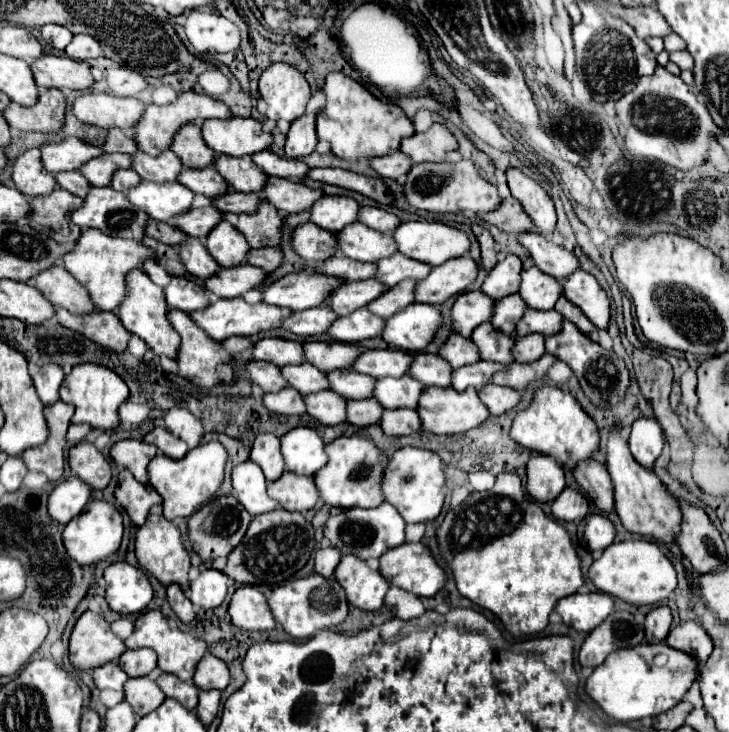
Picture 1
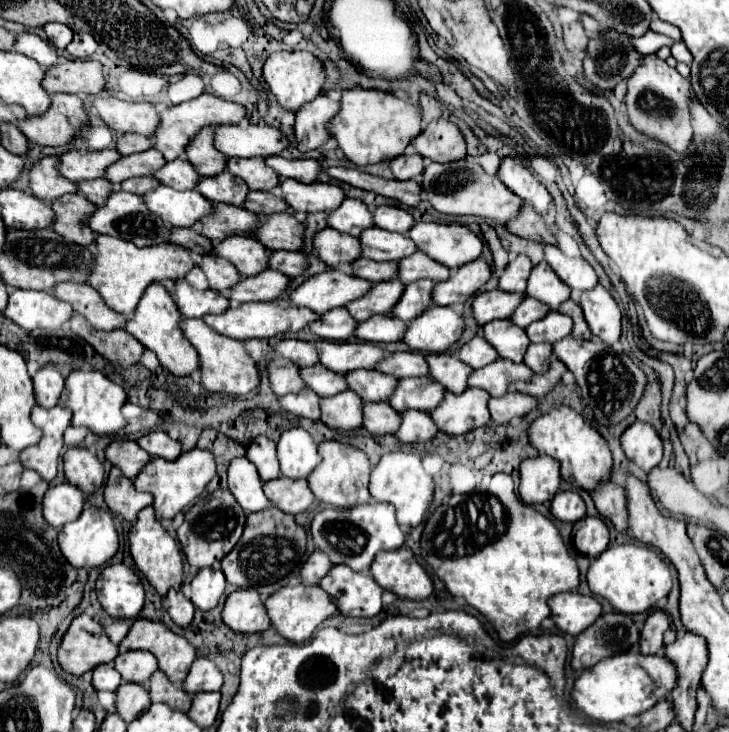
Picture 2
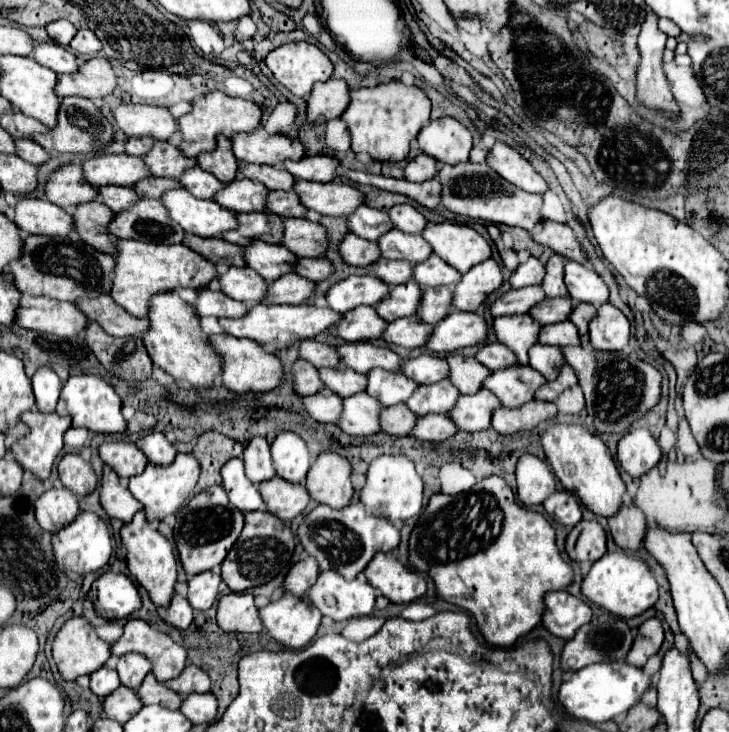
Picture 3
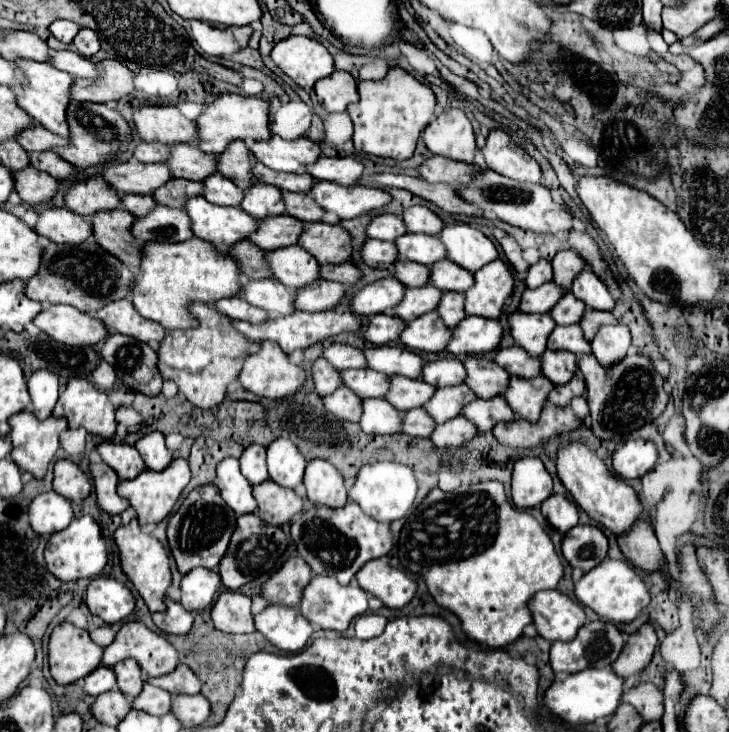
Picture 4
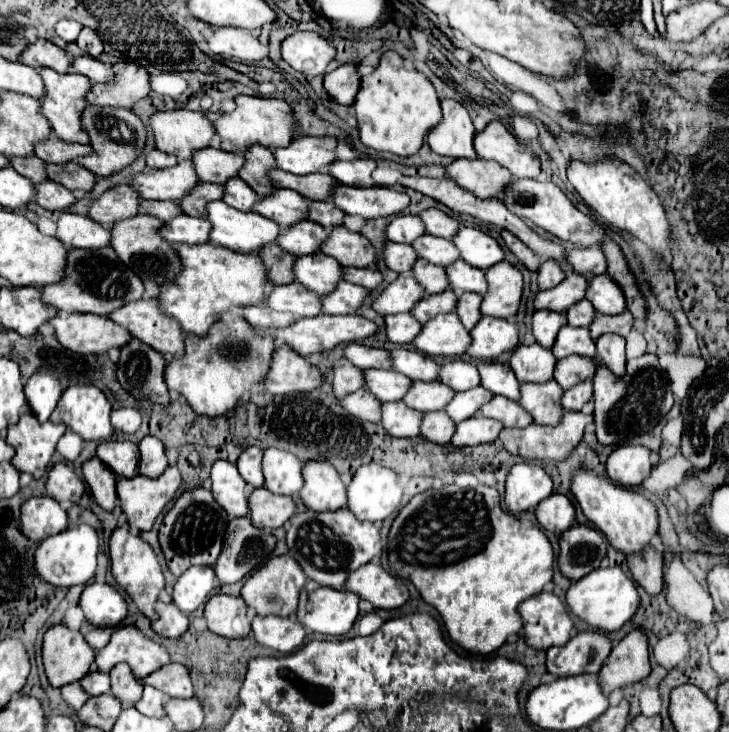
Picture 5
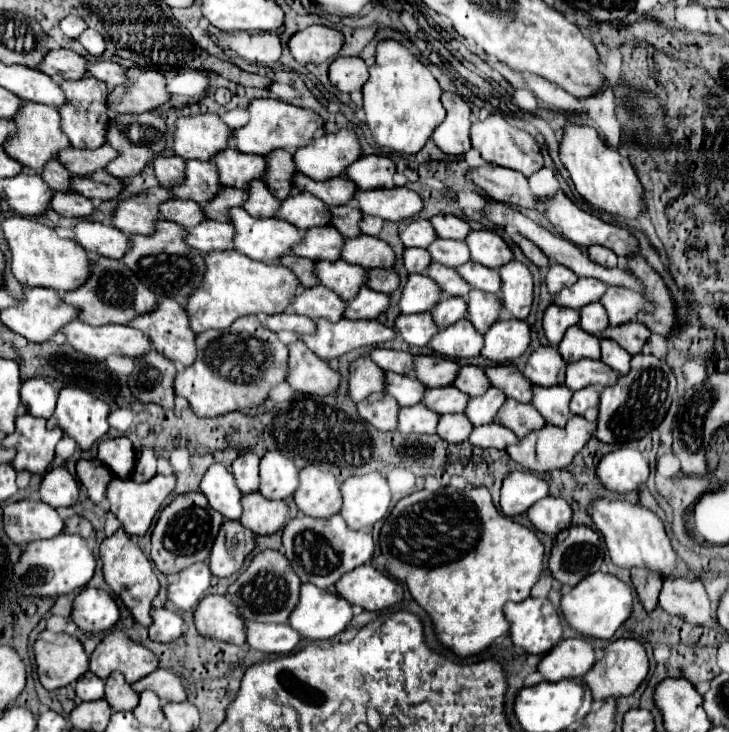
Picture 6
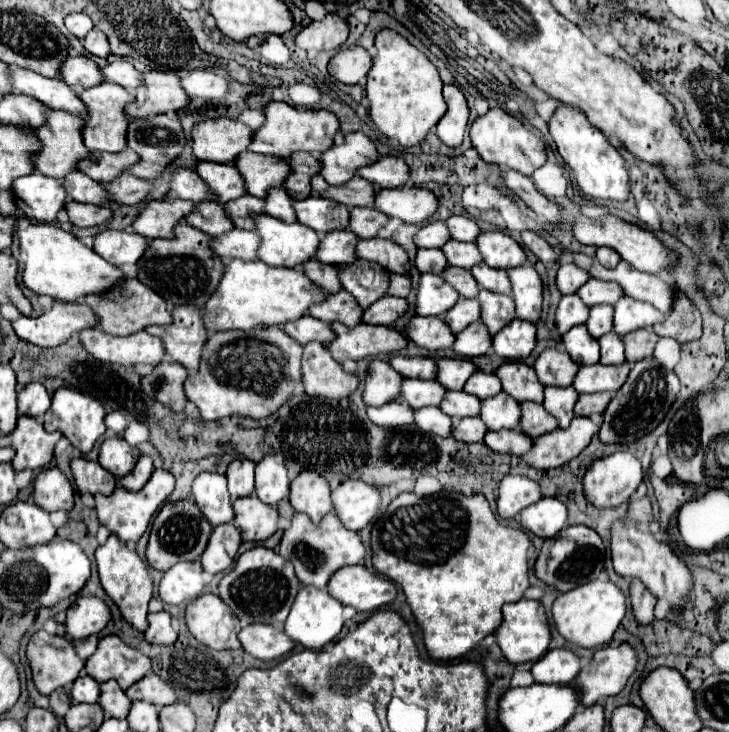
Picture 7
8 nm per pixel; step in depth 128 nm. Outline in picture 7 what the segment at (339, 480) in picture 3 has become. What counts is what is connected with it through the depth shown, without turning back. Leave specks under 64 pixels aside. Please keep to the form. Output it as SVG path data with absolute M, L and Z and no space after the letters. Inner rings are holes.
M302 470L290 484L290 504L296 512L304 512L312 522L320 522L332 512L328 482L318 472Z

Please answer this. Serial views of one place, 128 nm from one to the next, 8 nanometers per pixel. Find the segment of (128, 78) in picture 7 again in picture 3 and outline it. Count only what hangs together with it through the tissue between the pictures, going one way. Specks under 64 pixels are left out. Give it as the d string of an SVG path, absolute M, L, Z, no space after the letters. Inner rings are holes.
M36 44L34 60L48 66L56 74L72 74L78 70L78 56L58 44Z

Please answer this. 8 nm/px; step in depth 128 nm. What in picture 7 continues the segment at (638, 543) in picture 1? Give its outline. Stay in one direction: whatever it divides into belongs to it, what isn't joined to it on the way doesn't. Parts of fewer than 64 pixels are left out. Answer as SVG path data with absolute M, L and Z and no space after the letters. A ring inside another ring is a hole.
M594 580L588 584L582 584L580 588L574 588L570 592L558 594L552 606L552 618L558 628L558 632L568 640L582 648L598 648L612 640L616 628L620 626L622 618L626 614L626 598L620 592L620 588L612 582Z

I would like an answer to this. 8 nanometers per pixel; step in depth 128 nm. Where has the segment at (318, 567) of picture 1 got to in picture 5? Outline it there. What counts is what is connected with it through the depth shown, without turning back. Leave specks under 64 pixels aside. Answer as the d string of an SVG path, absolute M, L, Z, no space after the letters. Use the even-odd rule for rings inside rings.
M284 554L284 556L274 556L268 560L268 564L264 564L258 572L254 572L246 584L242 586L240 590L240 596L242 600L256 610L256 616L268 616L268 614L274 614L274 616L292 616L298 608L298 596L300 596L300 590L302 586L306 584L306 576L304 572L300 572L300 566L296 564L296 560L292 560L292 556Z

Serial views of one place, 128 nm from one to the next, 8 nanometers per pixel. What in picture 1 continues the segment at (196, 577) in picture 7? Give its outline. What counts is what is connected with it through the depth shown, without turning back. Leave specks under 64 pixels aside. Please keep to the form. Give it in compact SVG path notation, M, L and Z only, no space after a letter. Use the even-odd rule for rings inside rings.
M204 568L200 576L190 584L190 590L192 590L190 594L192 604L198 604L204 610L218 608L226 598L228 576L220 570Z

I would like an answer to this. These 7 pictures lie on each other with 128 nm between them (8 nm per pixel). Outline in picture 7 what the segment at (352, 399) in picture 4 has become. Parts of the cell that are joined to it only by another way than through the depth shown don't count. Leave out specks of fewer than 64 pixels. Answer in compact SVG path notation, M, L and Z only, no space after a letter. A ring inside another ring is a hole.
M400 398L400 402L392 400L380 408L368 408L368 416L374 424L380 426L410 426L414 424L414 408Z

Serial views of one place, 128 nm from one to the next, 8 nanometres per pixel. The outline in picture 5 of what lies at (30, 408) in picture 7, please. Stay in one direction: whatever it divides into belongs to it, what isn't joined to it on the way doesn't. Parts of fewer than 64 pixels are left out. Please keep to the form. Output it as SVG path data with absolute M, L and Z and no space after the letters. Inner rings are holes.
M34 374L24 386L24 394L26 394L28 406L32 408L34 416L40 422L44 422L54 412L58 400L60 400L62 388L60 388L60 382L54 376Z

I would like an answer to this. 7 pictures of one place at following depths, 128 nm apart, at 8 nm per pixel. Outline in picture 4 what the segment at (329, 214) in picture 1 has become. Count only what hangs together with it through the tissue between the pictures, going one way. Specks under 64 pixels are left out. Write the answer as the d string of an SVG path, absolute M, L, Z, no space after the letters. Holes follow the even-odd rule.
M380 214L368 226L368 236L370 238L380 238L380 240L390 240L392 242L392 240L404 236L404 234L408 234L406 224L396 214Z

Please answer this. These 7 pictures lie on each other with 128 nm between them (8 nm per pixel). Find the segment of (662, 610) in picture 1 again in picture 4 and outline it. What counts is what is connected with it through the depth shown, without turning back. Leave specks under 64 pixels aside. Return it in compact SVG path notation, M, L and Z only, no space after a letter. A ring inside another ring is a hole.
M652 624L640 626L634 634L628 636L624 650L620 652L618 660L612 664L612 672L616 672L620 678L628 678L632 674L642 672L650 664L656 644L658 638Z

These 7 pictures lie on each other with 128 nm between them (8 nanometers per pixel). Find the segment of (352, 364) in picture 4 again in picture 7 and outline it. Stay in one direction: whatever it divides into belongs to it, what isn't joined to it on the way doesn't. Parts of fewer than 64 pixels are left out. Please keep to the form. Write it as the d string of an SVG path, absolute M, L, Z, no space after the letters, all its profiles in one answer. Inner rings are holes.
M394 354L390 358L390 366L396 368L404 378L422 378L422 380L436 380L438 374L438 366L436 360L432 358L408 358L408 356L400 356Z

